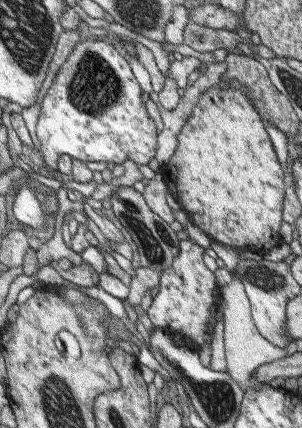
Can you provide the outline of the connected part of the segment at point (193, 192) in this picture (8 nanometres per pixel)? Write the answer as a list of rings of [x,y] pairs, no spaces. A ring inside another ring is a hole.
[[[210,87],[200,93],[190,117],[177,135],[177,144],[167,161],[166,177],[174,198],[189,217],[189,221],[208,237],[232,248],[265,253],[282,242],[278,229],[282,223],[282,197],[284,179],[282,167],[276,161],[272,143],[264,131],[264,123],[257,109],[240,90]]]

